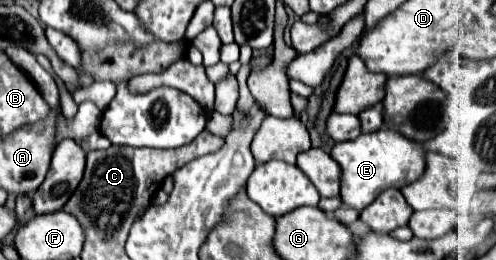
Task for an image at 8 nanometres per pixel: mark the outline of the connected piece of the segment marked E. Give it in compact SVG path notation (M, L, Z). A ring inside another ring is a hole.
M381 128L371 134L361 134L349 142L337 142L331 148L333 160L341 166L341 200L345 206L363 210L369 206L383 190L387 188L403 188L415 182L425 170L425 150L419 142L413 142L399 132L389 128Z

